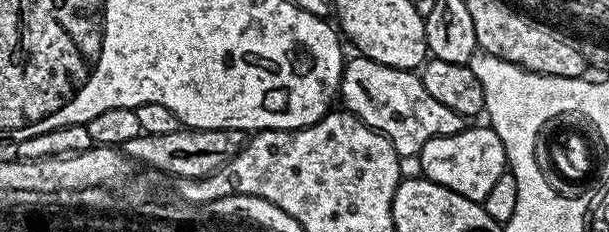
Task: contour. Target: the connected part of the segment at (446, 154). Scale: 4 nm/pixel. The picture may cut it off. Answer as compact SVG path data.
M465 127L453 135L440 135L429 139L429 143L425 143L425 147L419 152L417 164L423 168L420 170L427 180L478 203L485 199L485 195L489 195L489 190L508 168L505 147L489 127Z

